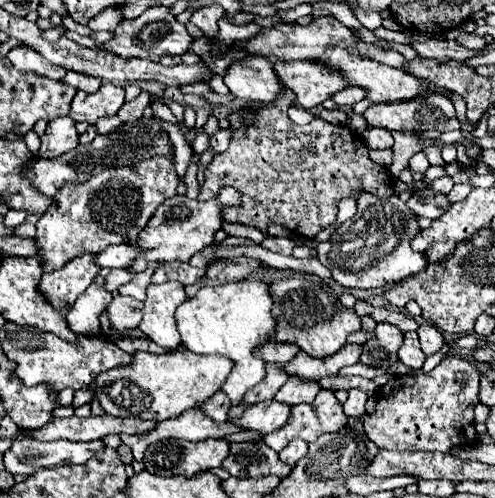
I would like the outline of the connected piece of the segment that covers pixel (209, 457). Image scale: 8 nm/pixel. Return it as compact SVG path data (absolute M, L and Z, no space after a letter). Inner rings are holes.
M165 438L159 440L155 444L151 444L145 450L145 468L151 474L157 476L185 476L191 478L193 474L211 470L211 468L219 468L221 462L227 458L229 454L229 442L223 438L207 438L201 442L187 442L187 440L175 440L175 438Z

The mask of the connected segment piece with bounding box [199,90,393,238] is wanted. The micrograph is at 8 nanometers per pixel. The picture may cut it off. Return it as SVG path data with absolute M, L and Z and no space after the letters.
M285 90L271 106L259 108L257 102L233 112L229 116L233 138L225 152L217 154L211 164L205 168L205 182L199 194L199 200L211 200L217 196L221 186L235 186L241 192L243 206L229 208L225 212L225 220L249 224L259 230L267 230L271 224L281 224L297 236L315 238L321 230L333 226L337 222L337 202L353 194L353 188L363 188L367 192L377 194L379 198L387 198L393 194L391 176L385 166L375 164L369 158L367 146L361 142L359 134L349 130L347 126L333 126L321 118L313 118L305 126L297 126L287 116L291 106L291 92Z

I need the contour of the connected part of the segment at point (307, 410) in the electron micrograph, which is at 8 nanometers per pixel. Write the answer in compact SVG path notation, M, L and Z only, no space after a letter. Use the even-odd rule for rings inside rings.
M319 390L313 402L297 404L291 408L291 418L287 424L271 434L265 434L265 444L273 450L281 450L289 440L303 438L307 442L315 442L325 432L337 432L345 426L347 416L329 390Z

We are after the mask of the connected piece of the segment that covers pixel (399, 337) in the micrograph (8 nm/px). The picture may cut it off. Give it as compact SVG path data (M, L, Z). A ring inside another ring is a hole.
M377 324L375 336L363 346L361 362L373 368L389 368L397 362L397 350L403 342L403 332L393 324Z

